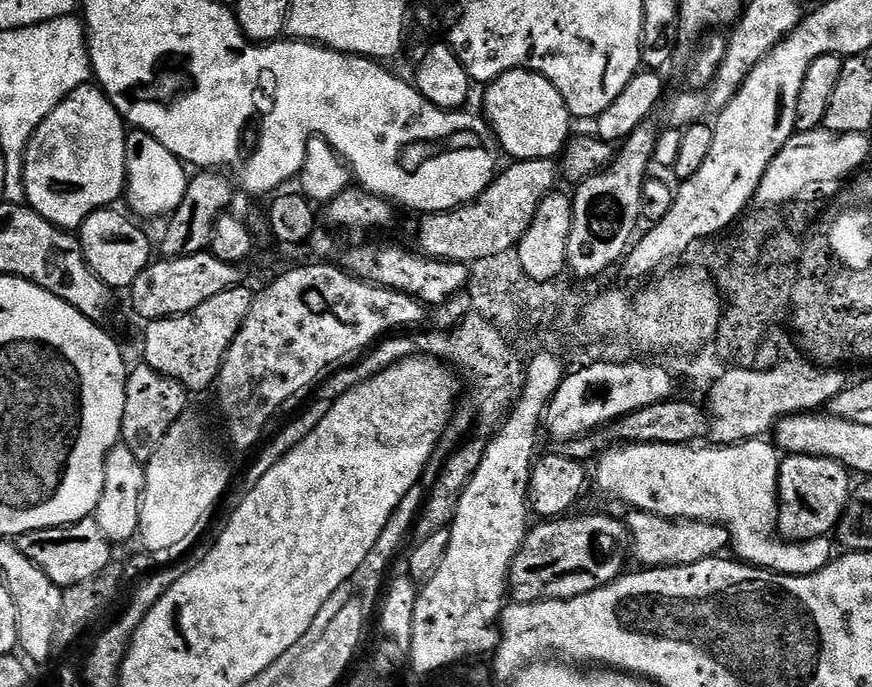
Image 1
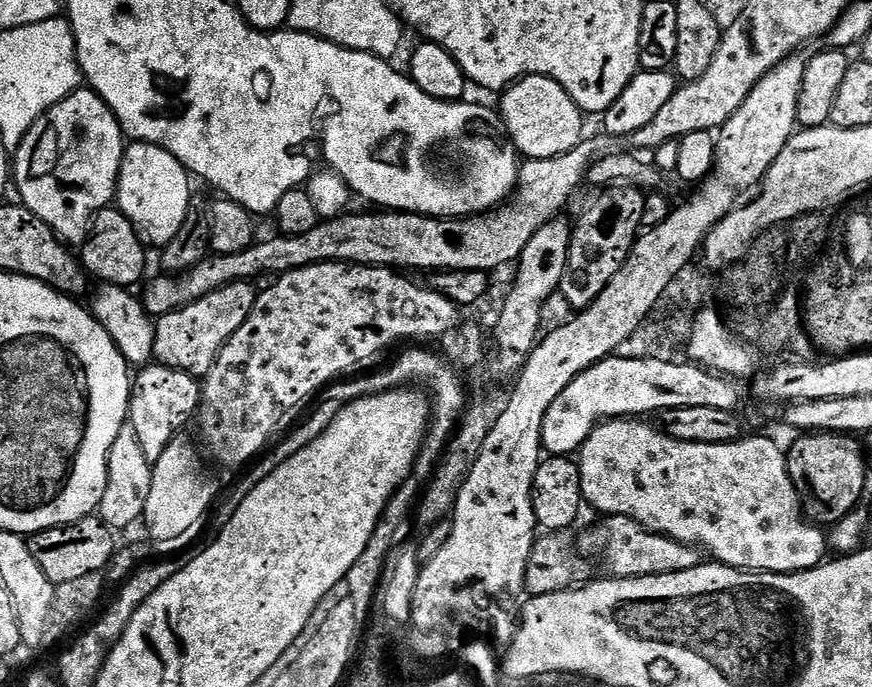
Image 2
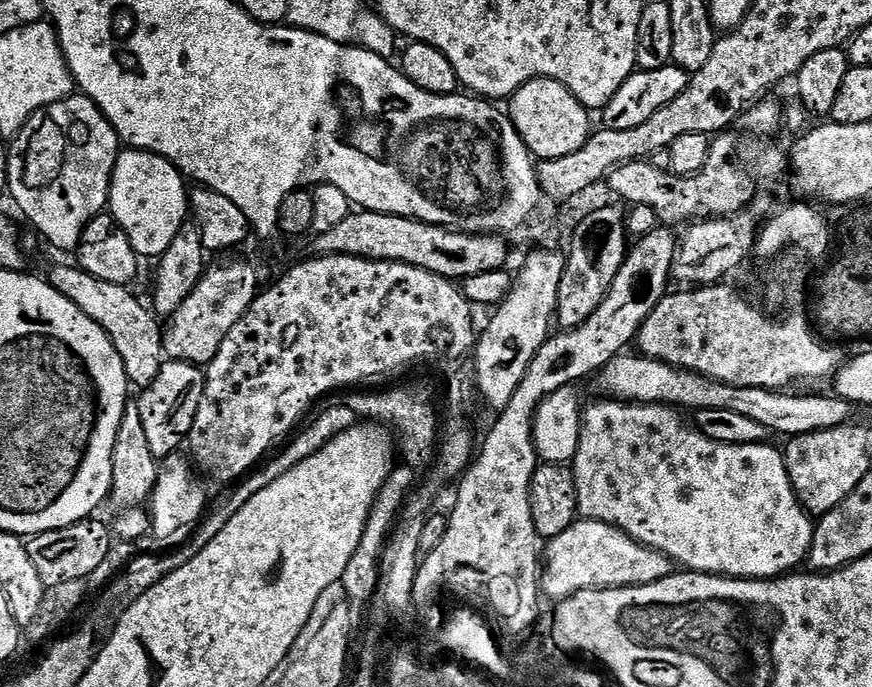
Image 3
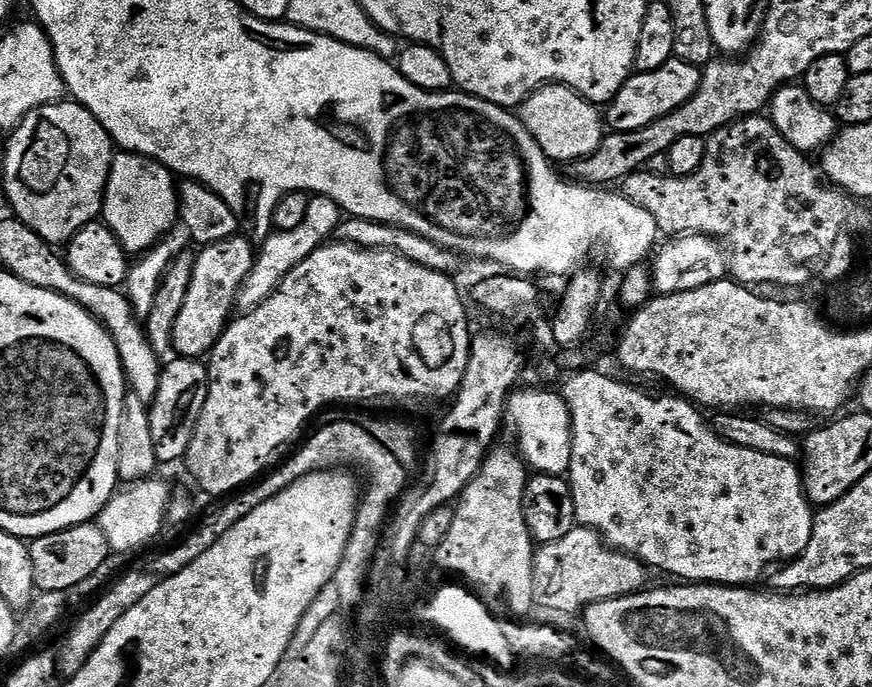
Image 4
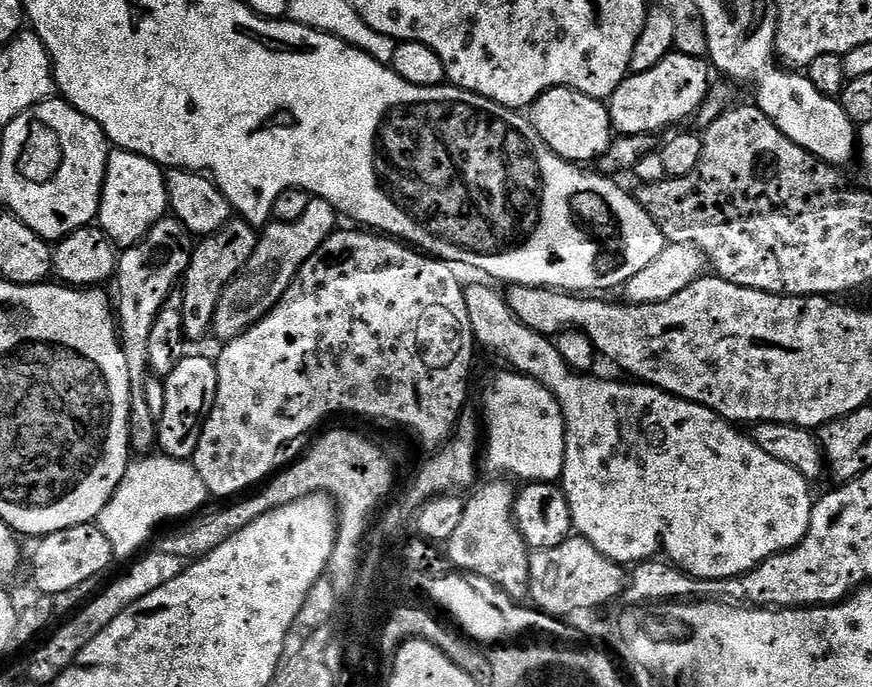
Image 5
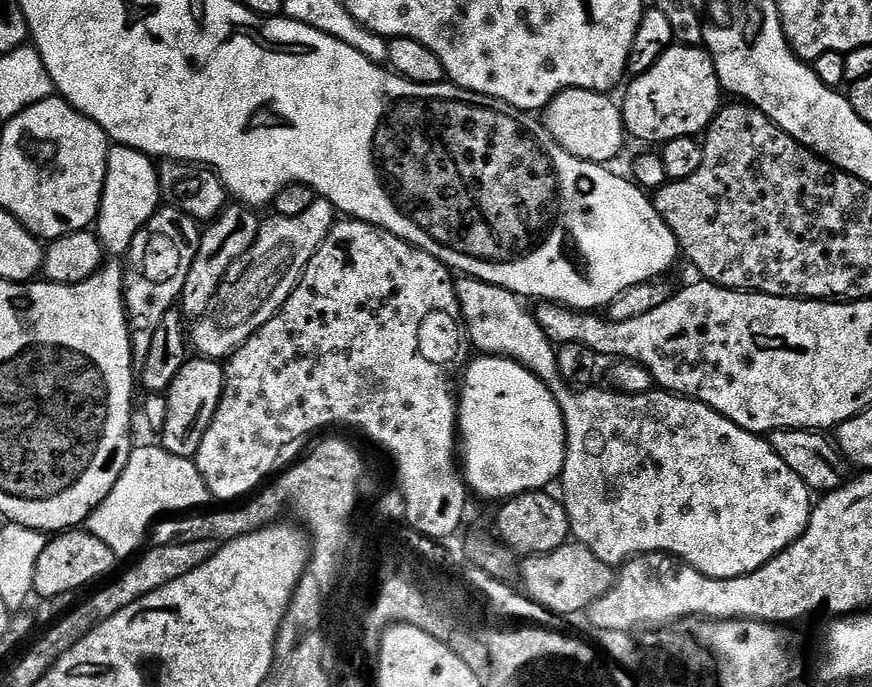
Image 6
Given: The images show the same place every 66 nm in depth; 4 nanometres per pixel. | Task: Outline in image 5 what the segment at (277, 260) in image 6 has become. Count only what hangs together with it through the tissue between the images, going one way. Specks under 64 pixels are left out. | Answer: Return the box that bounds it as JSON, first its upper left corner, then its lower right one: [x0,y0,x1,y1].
[211,198,338,342]

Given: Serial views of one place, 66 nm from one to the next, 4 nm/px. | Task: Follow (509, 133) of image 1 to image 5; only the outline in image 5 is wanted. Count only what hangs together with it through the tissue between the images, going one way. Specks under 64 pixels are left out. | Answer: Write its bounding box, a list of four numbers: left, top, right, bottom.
[530,88,614,162]

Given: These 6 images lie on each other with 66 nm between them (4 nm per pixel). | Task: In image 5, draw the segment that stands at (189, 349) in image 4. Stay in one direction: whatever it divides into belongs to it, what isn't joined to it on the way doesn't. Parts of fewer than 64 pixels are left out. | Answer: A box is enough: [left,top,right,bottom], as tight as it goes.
[182,218,257,341]

